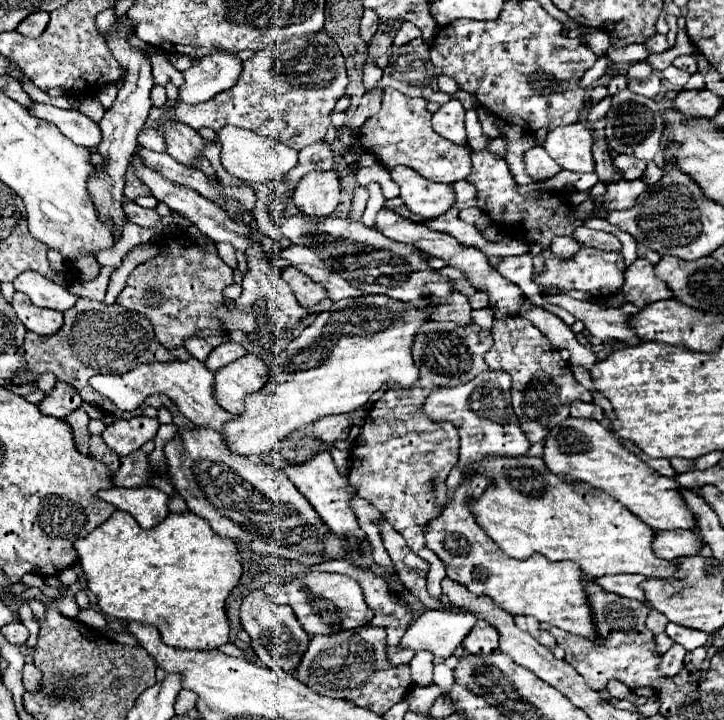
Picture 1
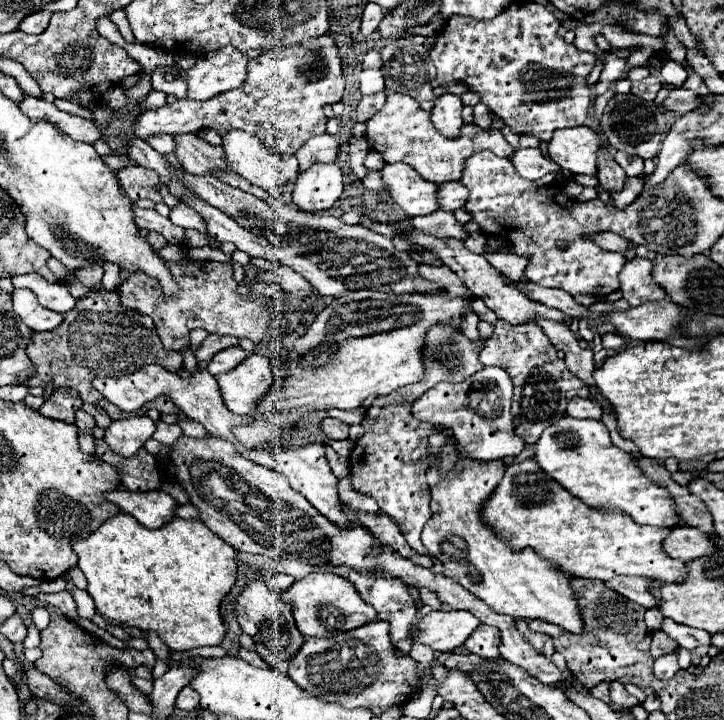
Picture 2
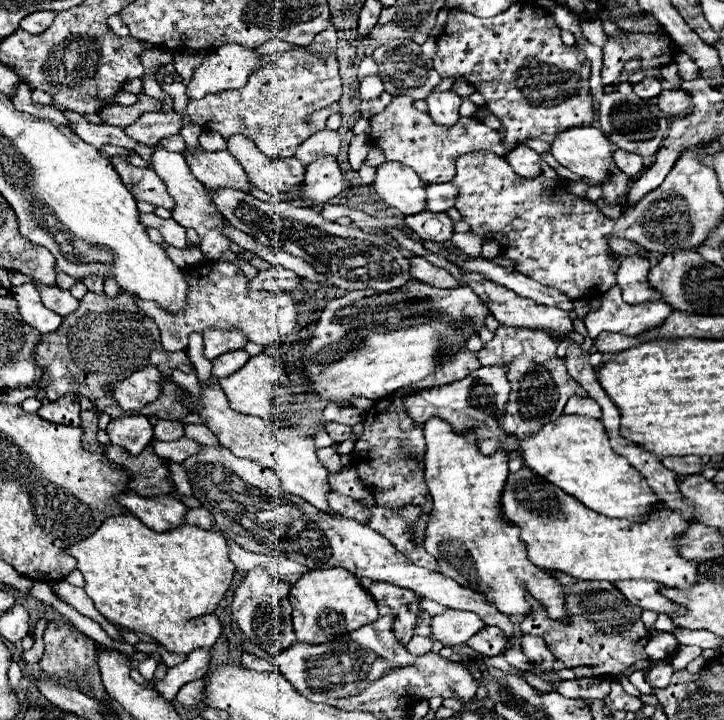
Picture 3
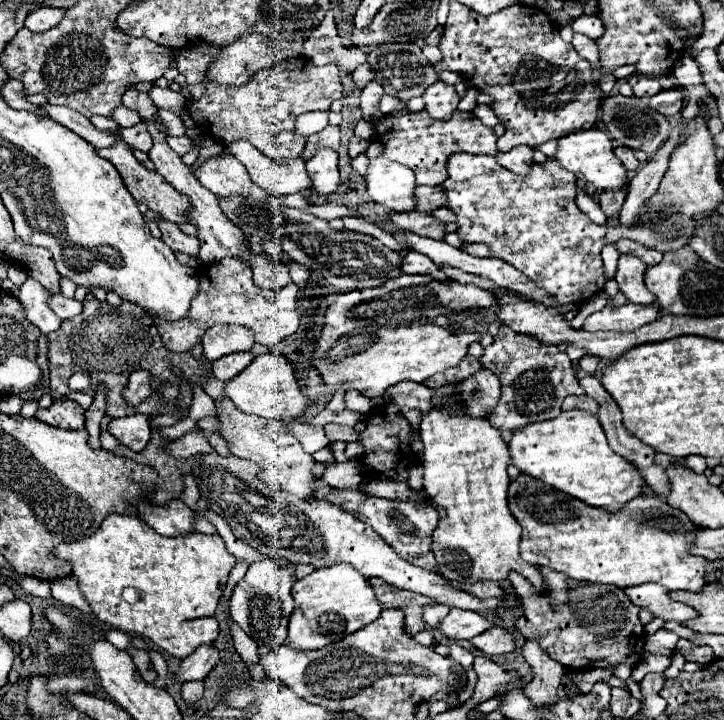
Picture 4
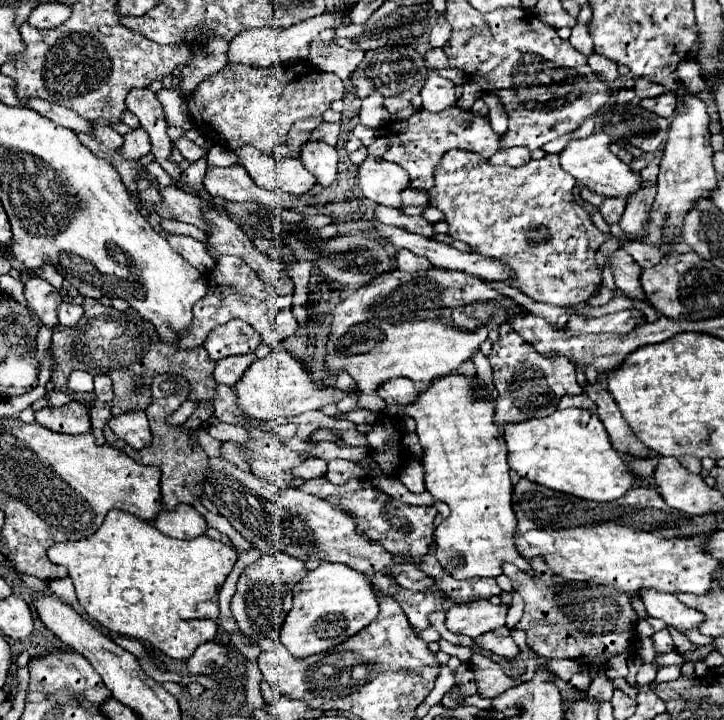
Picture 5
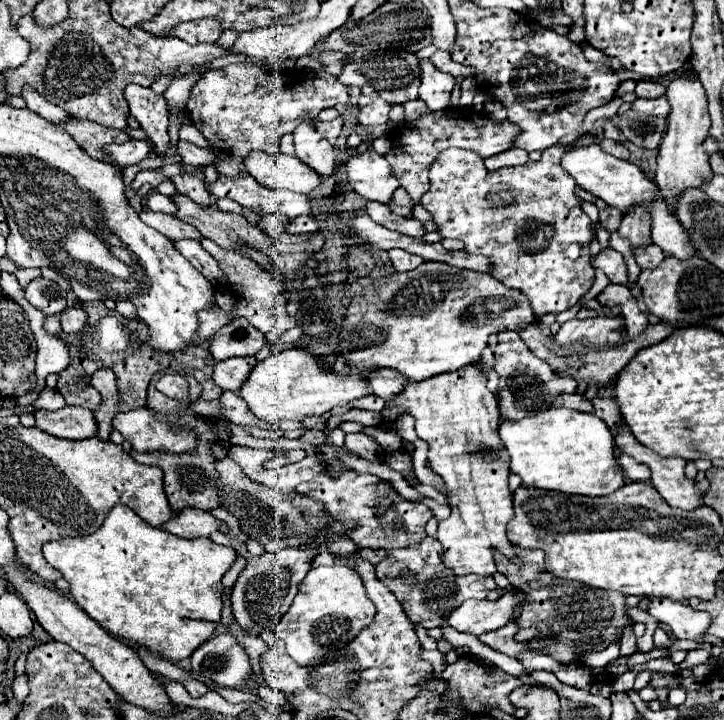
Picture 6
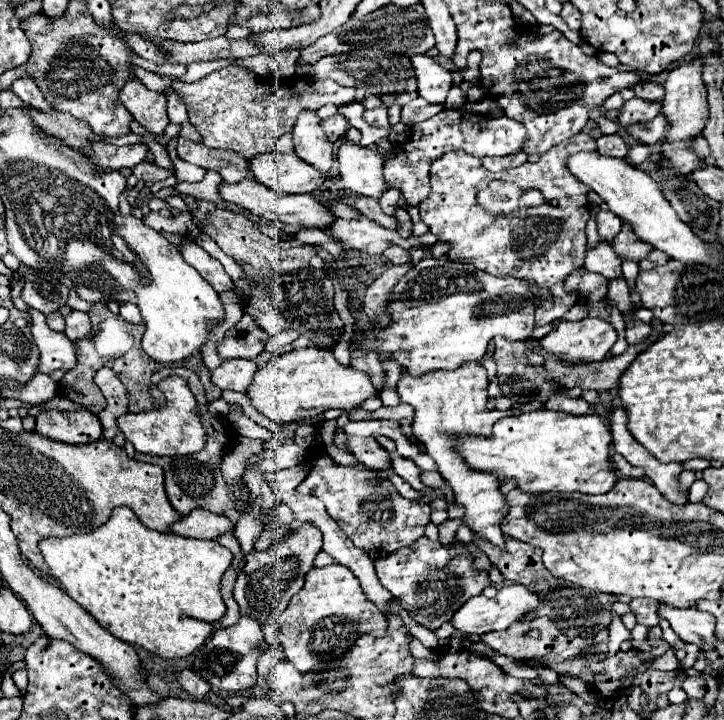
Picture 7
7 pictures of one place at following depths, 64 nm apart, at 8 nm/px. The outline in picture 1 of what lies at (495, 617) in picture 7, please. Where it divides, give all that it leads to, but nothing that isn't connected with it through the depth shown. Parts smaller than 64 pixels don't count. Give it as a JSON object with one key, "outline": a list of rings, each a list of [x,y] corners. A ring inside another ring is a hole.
{"outline":[[[424,610],[424,614],[406,630],[400,648],[426,650],[434,656],[448,658],[462,644],[464,636],[476,624],[476,616],[468,612]]]}

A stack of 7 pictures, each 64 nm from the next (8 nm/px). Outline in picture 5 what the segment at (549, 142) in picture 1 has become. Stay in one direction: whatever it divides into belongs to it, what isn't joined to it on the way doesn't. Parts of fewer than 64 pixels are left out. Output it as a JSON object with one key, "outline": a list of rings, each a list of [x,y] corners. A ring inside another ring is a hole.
{"outline":[[[596,132],[582,140],[570,140],[568,146],[560,152],[560,164],[568,174],[572,174],[590,192],[596,192],[604,198],[628,198],[630,194],[638,190],[640,178],[636,172],[630,170],[628,164],[624,164],[618,156],[610,152],[608,148],[610,144],[612,140],[606,132]]]}

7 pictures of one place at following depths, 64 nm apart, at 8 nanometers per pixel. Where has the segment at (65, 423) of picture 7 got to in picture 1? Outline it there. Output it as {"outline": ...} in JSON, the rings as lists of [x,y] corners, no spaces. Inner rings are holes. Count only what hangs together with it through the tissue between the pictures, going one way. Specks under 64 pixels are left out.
{"outline":[[[56,380],[52,392],[44,396],[44,400],[38,404],[38,408],[46,416],[66,418],[70,412],[74,412],[76,408],[80,408],[80,404],[82,404],[82,400],[80,400],[76,388],[72,388],[70,384],[64,384],[60,380]]]}

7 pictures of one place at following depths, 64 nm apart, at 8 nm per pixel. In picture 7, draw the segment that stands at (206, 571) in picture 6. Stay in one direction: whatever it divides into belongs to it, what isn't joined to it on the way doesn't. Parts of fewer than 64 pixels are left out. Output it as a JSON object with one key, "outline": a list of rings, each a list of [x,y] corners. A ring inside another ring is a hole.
{"outline":[[[118,506],[114,508],[112,516],[108,518],[106,524],[102,524],[100,528],[96,528],[94,532],[88,532],[88,534],[76,534],[76,536],[68,536],[68,538],[46,538],[40,542],[40,550],[42,550],[42,556],[44,556],[44,562],[50,566],[52,570],[52,576],[56,578],[56,582],[68,592],[70,598],[74,598],[90,616],[96,618],[98,624],[102,624],[104,628],[108,628],[110,634],[114,634],[118,640],[124,640],[128,644],[136,644],[136,646],[142,646],[146,648],[148,652],[152,654],[158,654],[160,658],[184,658],[184,656],[190,656],[196,648],[200,648],[208,636],[212,636],[212,624],[220,620],[226,611],[226,605],[220,596],[220,578],[222,574],[228,570],[230,562],[232,562],[232,552],[224,546],[220,546],[216,540],[194,540],[194,538],[182,538],[174,532],[156,532],[156,530],[150,530],[146,528],[138,518],[136,514],[130,510],[130,508],[124,508],[124,506]]]}

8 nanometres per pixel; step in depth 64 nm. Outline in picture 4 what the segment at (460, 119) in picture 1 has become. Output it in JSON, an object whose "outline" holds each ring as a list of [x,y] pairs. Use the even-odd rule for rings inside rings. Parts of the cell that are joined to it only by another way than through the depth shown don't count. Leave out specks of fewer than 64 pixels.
{"outline":[[[444,82],[432,84],[424,92],[424,102],[426,102],[426,112],[436,118],[436,120],[448,120],[452,118],[452,112],[456,112],[460,96],[456,94],[454,86],[448,86]]]}

